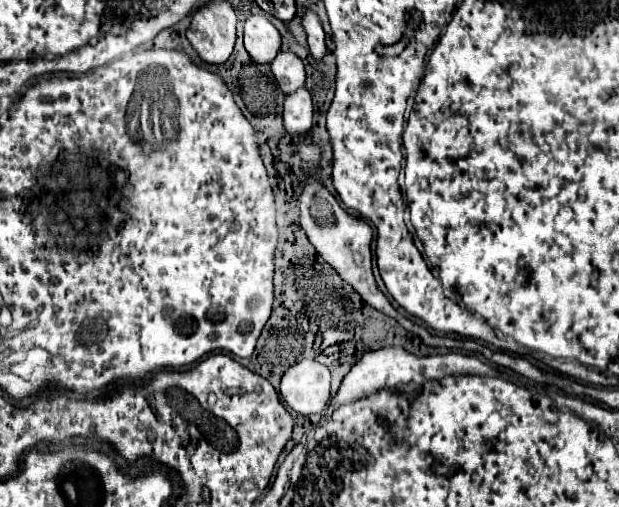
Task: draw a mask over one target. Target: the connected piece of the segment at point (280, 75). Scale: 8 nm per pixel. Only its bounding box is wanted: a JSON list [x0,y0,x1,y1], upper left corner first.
[270,52,306,94]

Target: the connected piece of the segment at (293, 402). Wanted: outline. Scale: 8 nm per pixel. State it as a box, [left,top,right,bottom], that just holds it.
[280,360,330,414]

